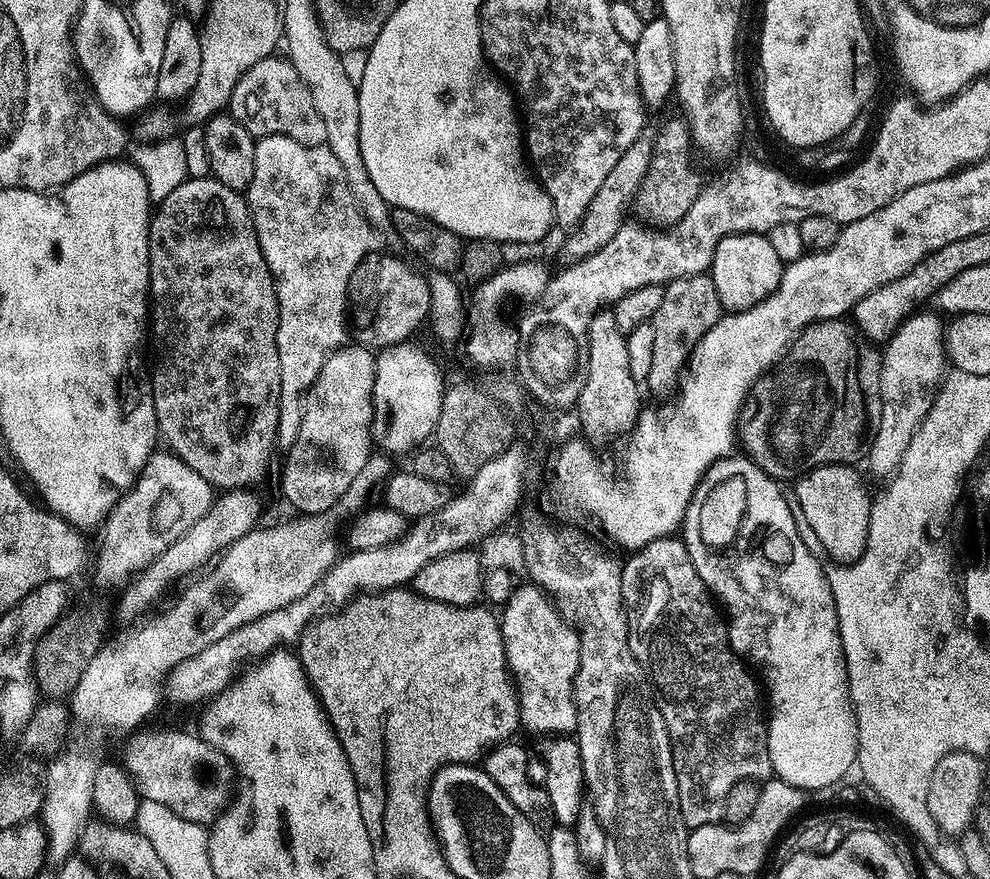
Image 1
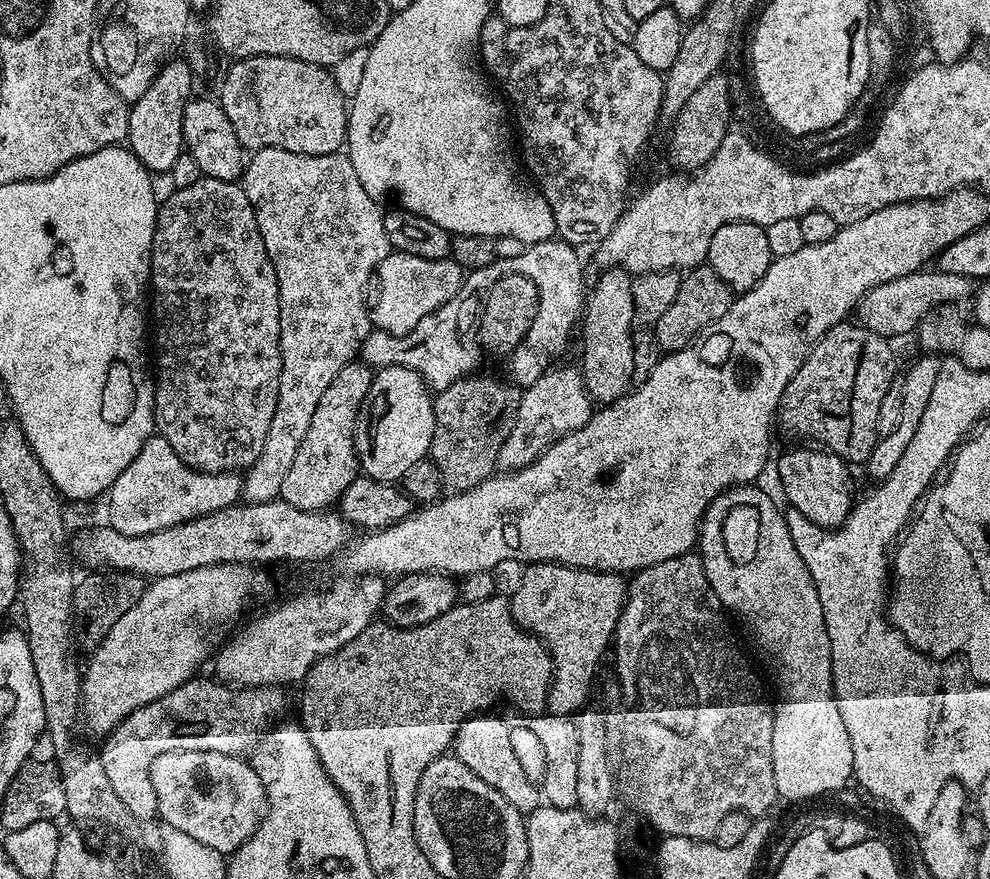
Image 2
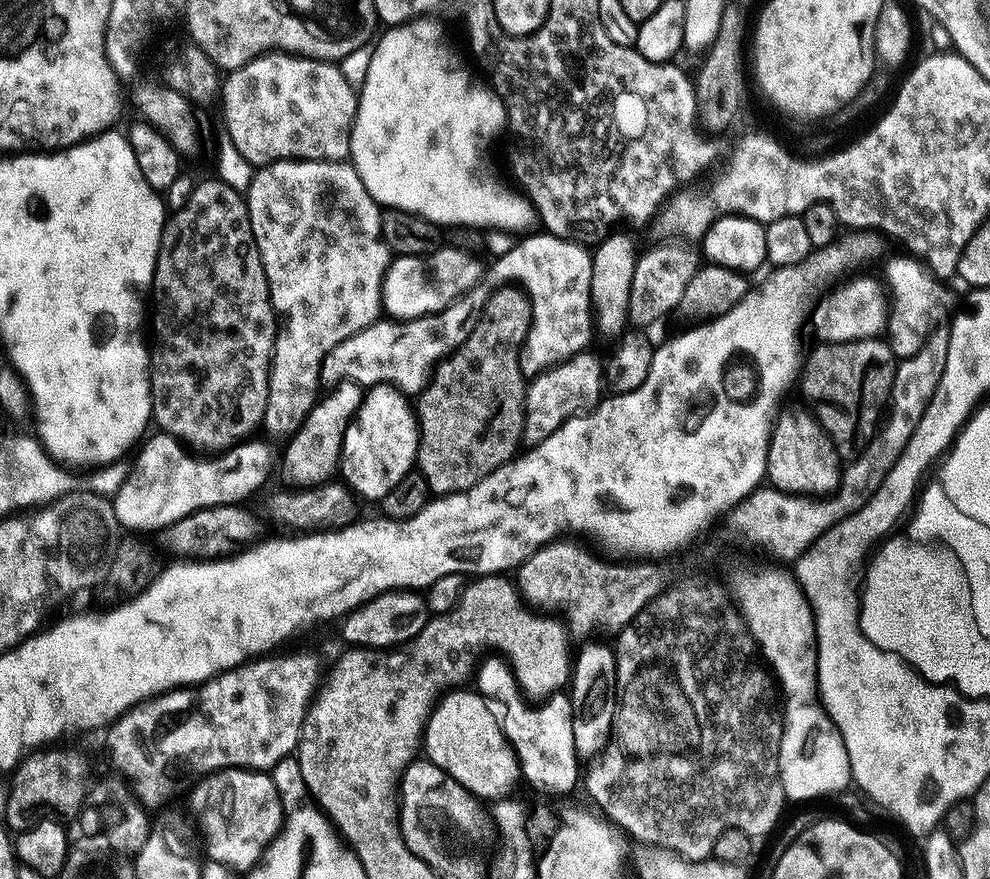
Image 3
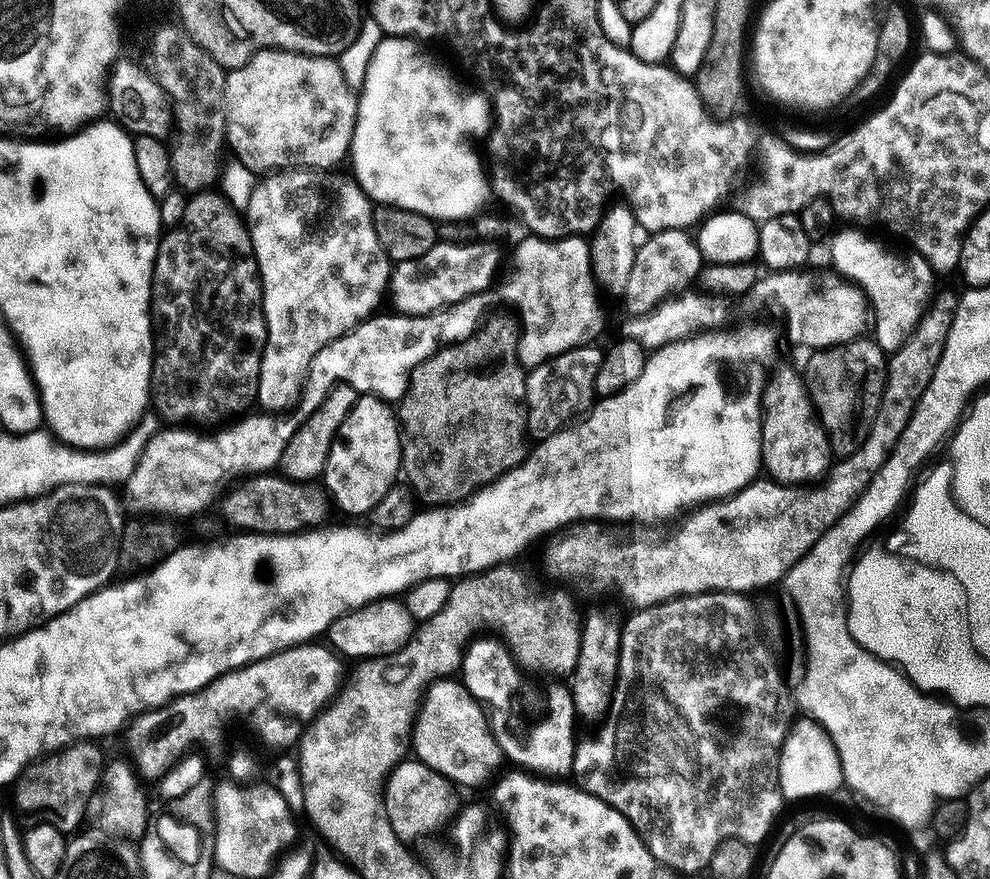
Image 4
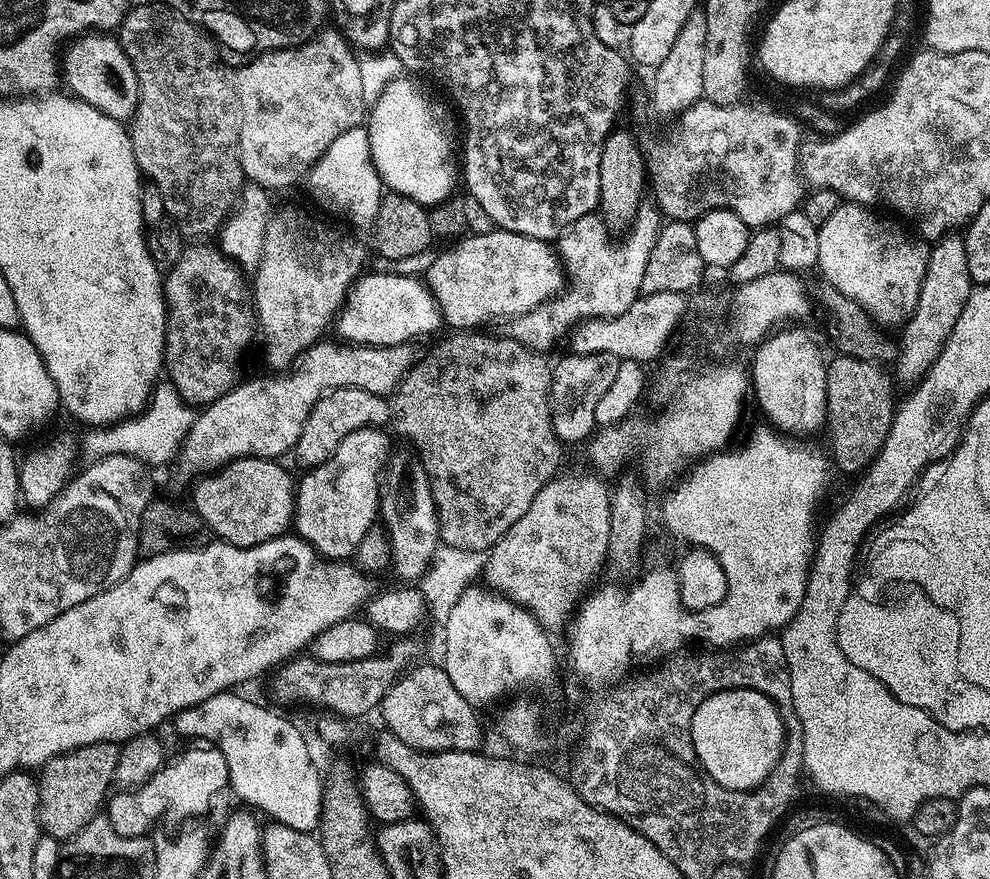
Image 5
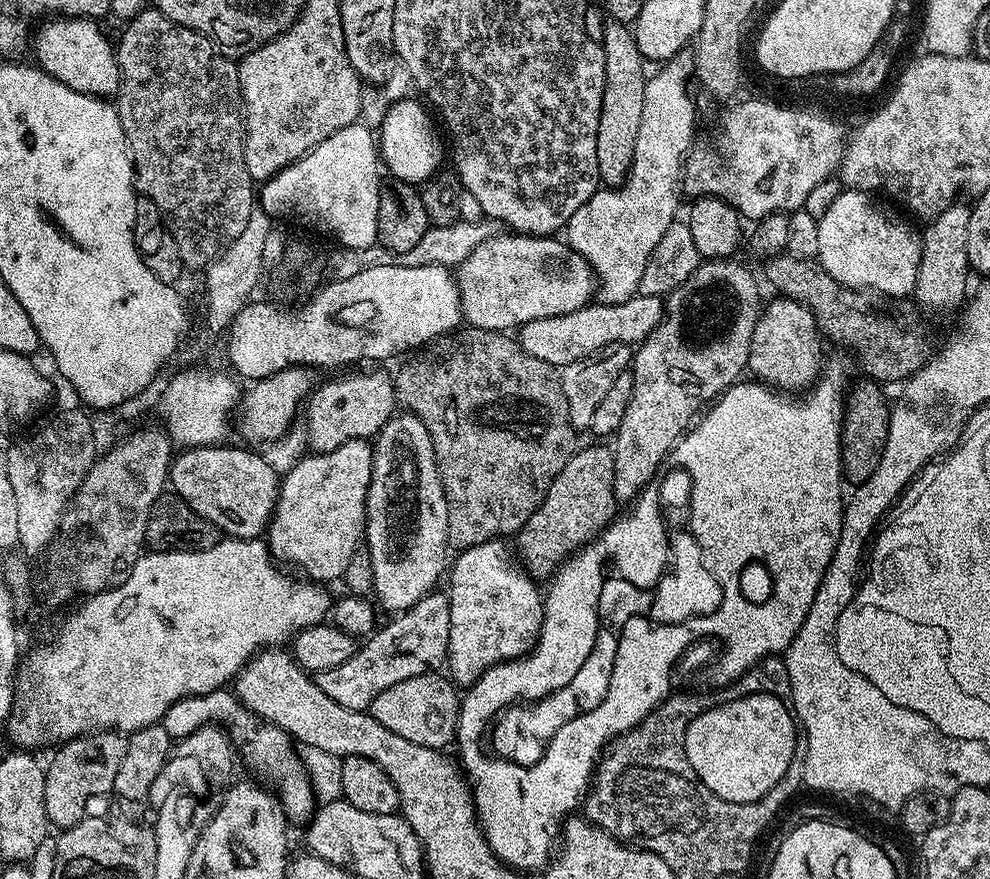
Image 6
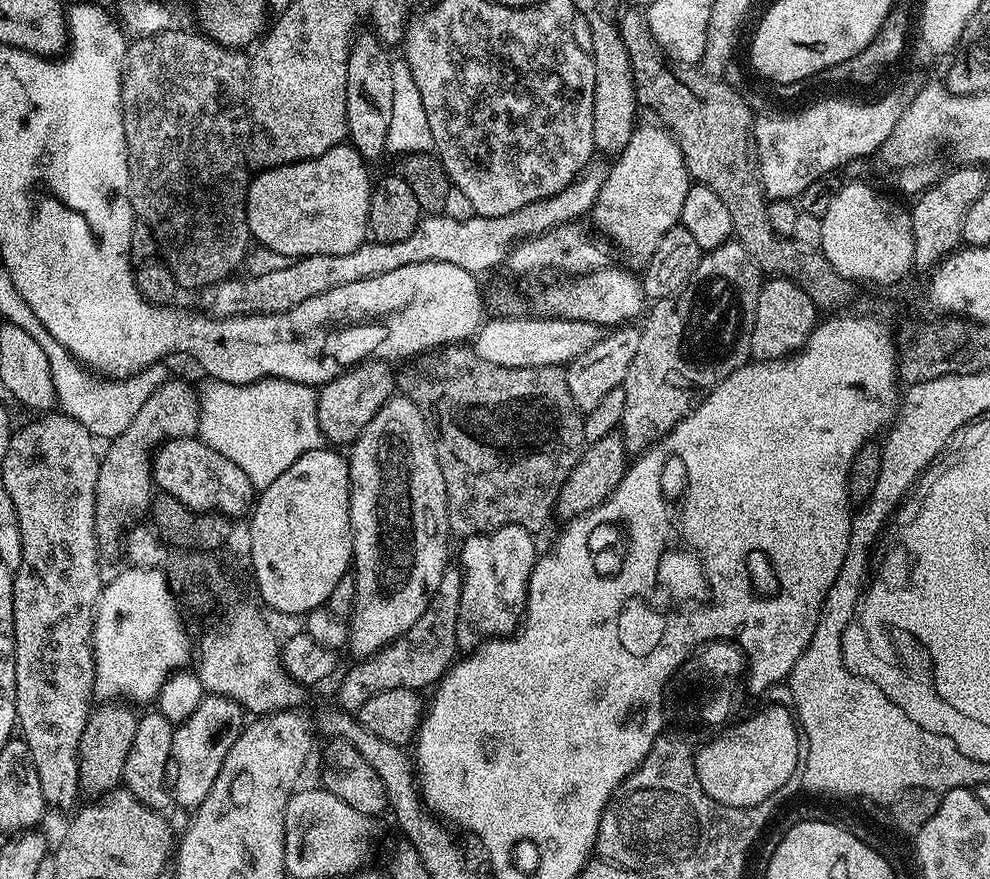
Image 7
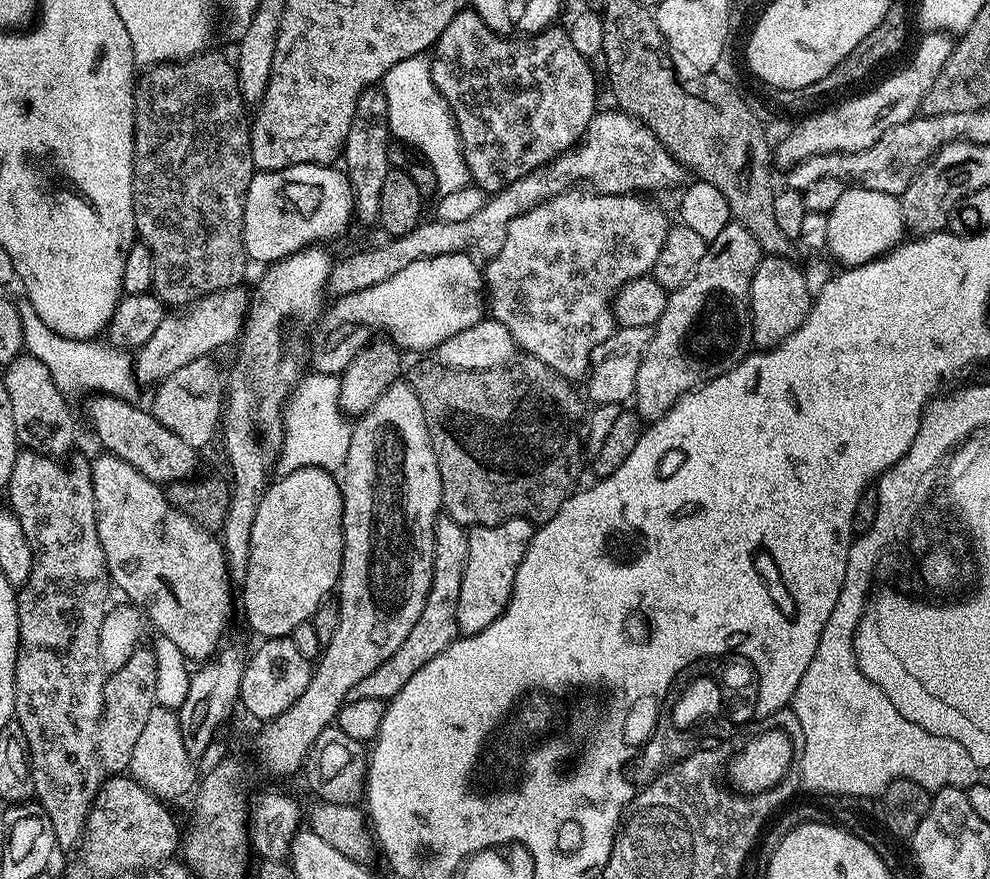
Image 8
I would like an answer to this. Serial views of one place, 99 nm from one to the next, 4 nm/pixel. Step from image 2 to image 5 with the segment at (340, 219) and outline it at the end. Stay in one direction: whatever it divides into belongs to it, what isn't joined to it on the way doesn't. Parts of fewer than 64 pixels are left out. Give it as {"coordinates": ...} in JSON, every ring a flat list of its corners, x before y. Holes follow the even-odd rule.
{"coordinates":[[280,208,273,211,268,218,268,225,265,228,264,241,262,242,262,252,260,264,254,269,256,275,256,288,254,284,254,307,256,310,256,318,258,321,259,331,264,336,264,356,268,359,268,364,272,368,281,368,287,370,296,362,297,356,308,349,311,344,317,343,321,339,320,336,328,328,328,323,335,321,340,315,341,309,344,307,345,301,348,299,348,293,352,290,352,285,360,279,364,268,364,248,351,236,348,232,343,232,340,228,331,228,328,224,323,224,316,216,311,216,304,208]]}

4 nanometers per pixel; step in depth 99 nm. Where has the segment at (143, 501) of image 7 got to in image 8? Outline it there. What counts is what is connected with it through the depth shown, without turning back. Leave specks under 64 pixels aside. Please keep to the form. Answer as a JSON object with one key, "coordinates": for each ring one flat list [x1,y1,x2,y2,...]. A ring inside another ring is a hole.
{"coordinates":[[199,356,194,362,186,362,182,370,174,370,170,378,155,385,150,411,153,418,162,422,166,430,178,434,182,442,203,450,212,439,217,439,222,424,222,413,226,399,226,388,222,383,222,372,216,369,212,356]]}

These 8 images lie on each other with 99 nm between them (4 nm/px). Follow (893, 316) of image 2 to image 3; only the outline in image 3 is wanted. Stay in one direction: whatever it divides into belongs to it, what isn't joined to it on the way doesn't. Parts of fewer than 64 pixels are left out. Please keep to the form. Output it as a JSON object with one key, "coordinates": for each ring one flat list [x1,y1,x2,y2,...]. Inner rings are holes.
{"coordinates":[[868,276,861,280,851,280,833,287,812,309,810,328,816,331,817,341,837,344,851,340,870,340,879,337,887,329,890,296,885,285,881,281,880,285]]}

